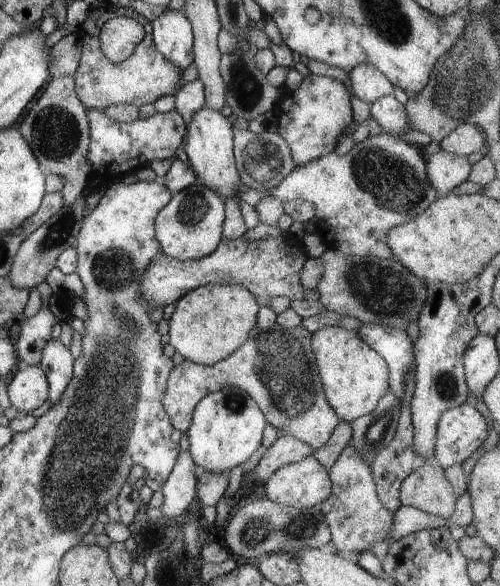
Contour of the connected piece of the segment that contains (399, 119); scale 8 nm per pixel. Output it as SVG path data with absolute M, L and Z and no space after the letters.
M393 94L377 99L370 105L370 113L382 127L382 131L390 135L402 135L410 130L411 123L406 108Z

